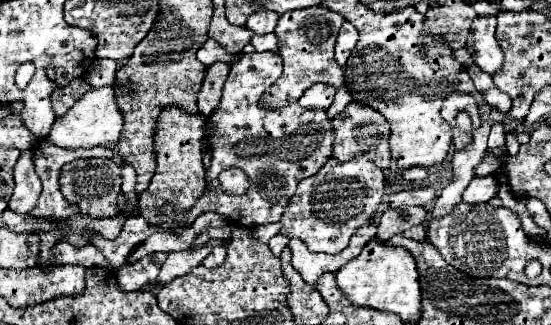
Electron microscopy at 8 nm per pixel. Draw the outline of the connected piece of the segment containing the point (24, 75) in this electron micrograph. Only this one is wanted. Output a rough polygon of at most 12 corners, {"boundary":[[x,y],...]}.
{"boundary":[[31,62],[23,63],[16,72],[16,86],[26,88],[35,68]]}

